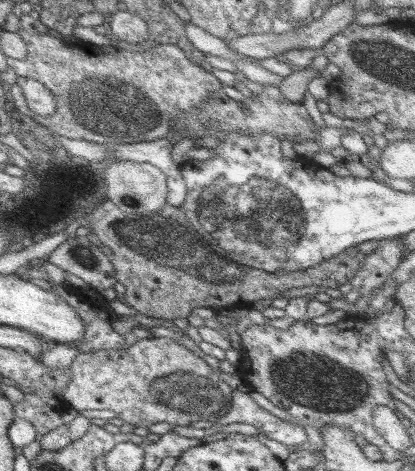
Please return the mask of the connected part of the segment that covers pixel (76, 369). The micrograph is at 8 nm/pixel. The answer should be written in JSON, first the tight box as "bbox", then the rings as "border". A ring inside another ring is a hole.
{"bbox":[64,338,233,427],"border":[[[154,338],[135,340],[124,350],[102,350],[92,354],[79,353],[69,366],[70,382],[64,389],[65,409],[110,410],[126,425],[146,427],[154,423],[190,425],[194,421],[216,421],[230,411],[233,389],[216,371],[175,340]]]}

